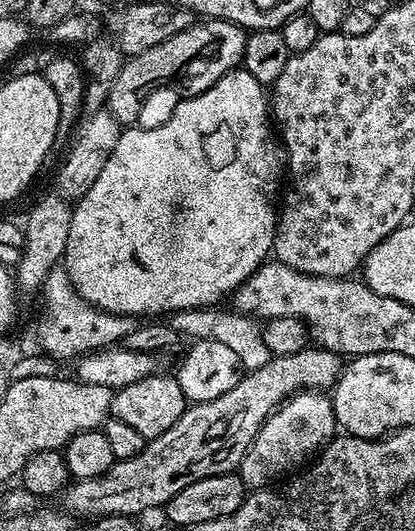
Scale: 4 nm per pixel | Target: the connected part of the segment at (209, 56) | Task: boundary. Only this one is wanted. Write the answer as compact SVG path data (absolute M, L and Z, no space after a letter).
M203 18L192 22L185 30L173 34L173 38L124 59L122 70L107 92L106 111L120 126L135 126L140 123L139 111L143 108L143 99L158 84L167 84L179 76L179 88L187 96L209 90L226 72L236 71L240 67L247 37L244 29L227 20Z

